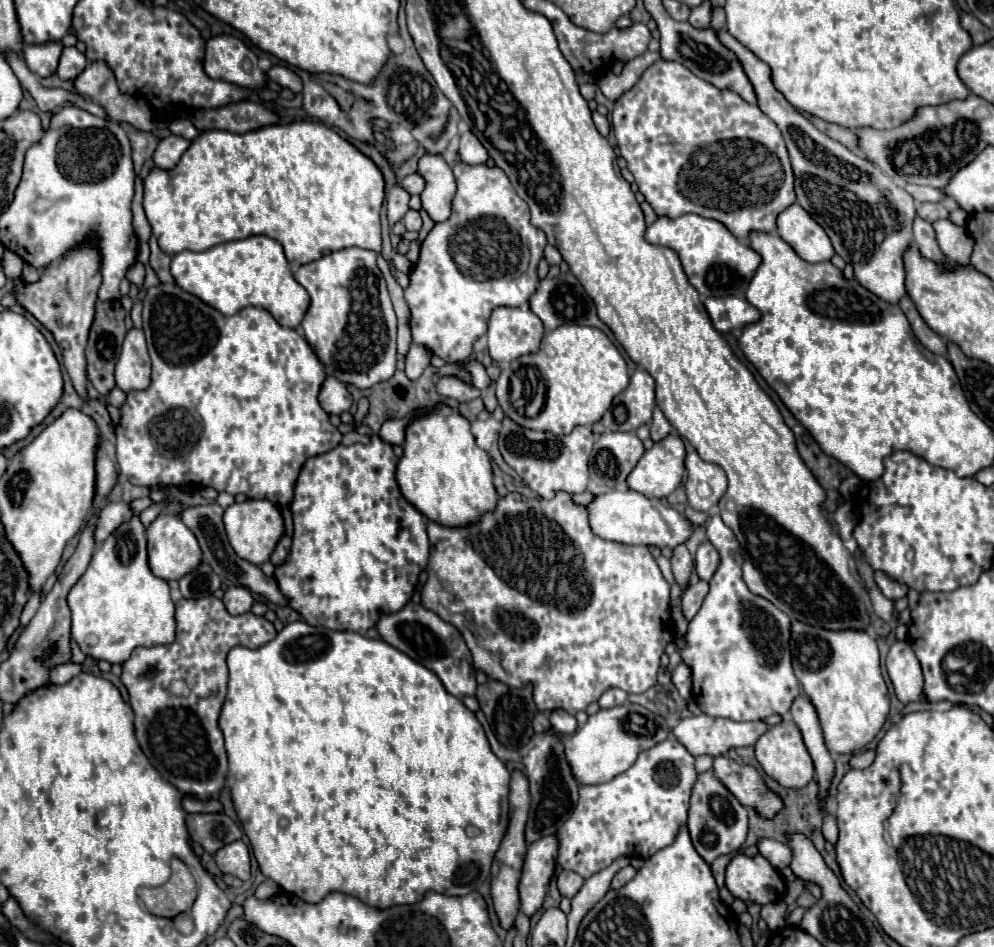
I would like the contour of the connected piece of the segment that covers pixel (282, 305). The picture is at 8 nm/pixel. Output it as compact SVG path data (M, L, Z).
M254 235L254 237L240 239L240 241L220 243L220 245L206 249L206 251L182 251L172 257L170 271L172 271L176 285L180 285L186 293L200 297L206 305L212 305L222 315L234 315L248 305L254 305L254 307L260 305L262 309L270 311L272 317L280 325L296 329L300 325L300 321L304 319L304 313L308 311L308 305L310 305L308 291L292 277L292 271L290 271L286 257L284 257L282 245L266 235Z

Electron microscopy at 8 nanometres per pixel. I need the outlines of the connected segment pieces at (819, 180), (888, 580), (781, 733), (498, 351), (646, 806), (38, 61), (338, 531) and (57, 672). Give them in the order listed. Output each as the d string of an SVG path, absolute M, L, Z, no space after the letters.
M718 29L716 35L726 49L732 49L732 53L740 57L744 73L758 97L760 111L768 115L782 131L794 167L798 203L814 217L814 221L824 227L834 251L846 263L852 263L858 283L876 293L880 299L898 303L900 297L906 295L906 271L902 255L912 245L912 221L916 215L914 199L888 175L884 175L880 167L826 137L808 119L804 119L774 87L770 79L770 67L750 49L740 45L740 41L736 41L726 29Z
M876 571L876 583L878 587L882 589L882 593L888 597L888 599L900 599L908 593L908 587L904 583L898 583L894 581L892 577L888 577L884 571Z
M782 719L778 725L770 727L766 733L762 733L758 737L754 749L756 749L756 759L762 765L762 769L766 771L766 775L776 779L780 785L790 787L790 789L800 789L800 787L806 787L812 781L814 763L808 755L804 741L802 741L800 729L792 719Z
M498 307L488 321L488 351L496 363L536 353L544 325L530 307Z
M668 737L660 745L654 745L652 749L646 749L644 753L640 753L636 763L622 775L614 777L612 781L580 787L580 799L572 817L562 825L562 831L558 829L560 867L566 871L574 871L580 877L588 879L594 873L606 869L618 857L648 859L652 857L652 853L672 845L674 839L678 837L680 827L686 823L690 791L692 791L694 781L696 781L694 757L674 737Z
M46 43L46 45L26 45L22 49L22 57L28 65L28 69L40 77L50 77L60 59L62 47L58 43Z
M372 435L368 443L338 445L328 453L310 457L302 465L290 503L294 519L292 547L288 561L276 567L274 577L282 593L290 599L290 607L296 609L308 625L364 631L374 627L384 613L396 613L396 609L402 609L410 601L418 575L428 565L428 521L402 497L396 483L396 463L398 457L392 445Z
M68 663L68 665L54 667L52 673L50 673L50 679L52 679L54 685L64 685L64 683L68 683L72 677L76 677L78 673L80 673L80 665Z

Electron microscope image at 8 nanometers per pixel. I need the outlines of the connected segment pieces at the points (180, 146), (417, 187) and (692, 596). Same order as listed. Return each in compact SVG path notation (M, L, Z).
M170 135L170 137L162 139L160 145L158 145L158 149L156 149L156 153L154 153L156 167L160 167L160 169L172 169L178 163L180 155L188 147L190 147L190 141L184 139L184 137L180 137L180 135Z
M412 173L412 175L408 175L408 177L404 179L404 187L408 189L410 195L418 195L418 193L422 193L422 189L426 187L426 181L424 181L424 177L422 177L420 173Z
M698 581L696 585L690 585L688 589L684 589L684 593L682 593L682 613L688 621L698 613L706 593L708 593L706 581Z

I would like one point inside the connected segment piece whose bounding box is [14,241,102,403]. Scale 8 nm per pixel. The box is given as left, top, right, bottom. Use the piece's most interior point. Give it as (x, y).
(63, 300)

